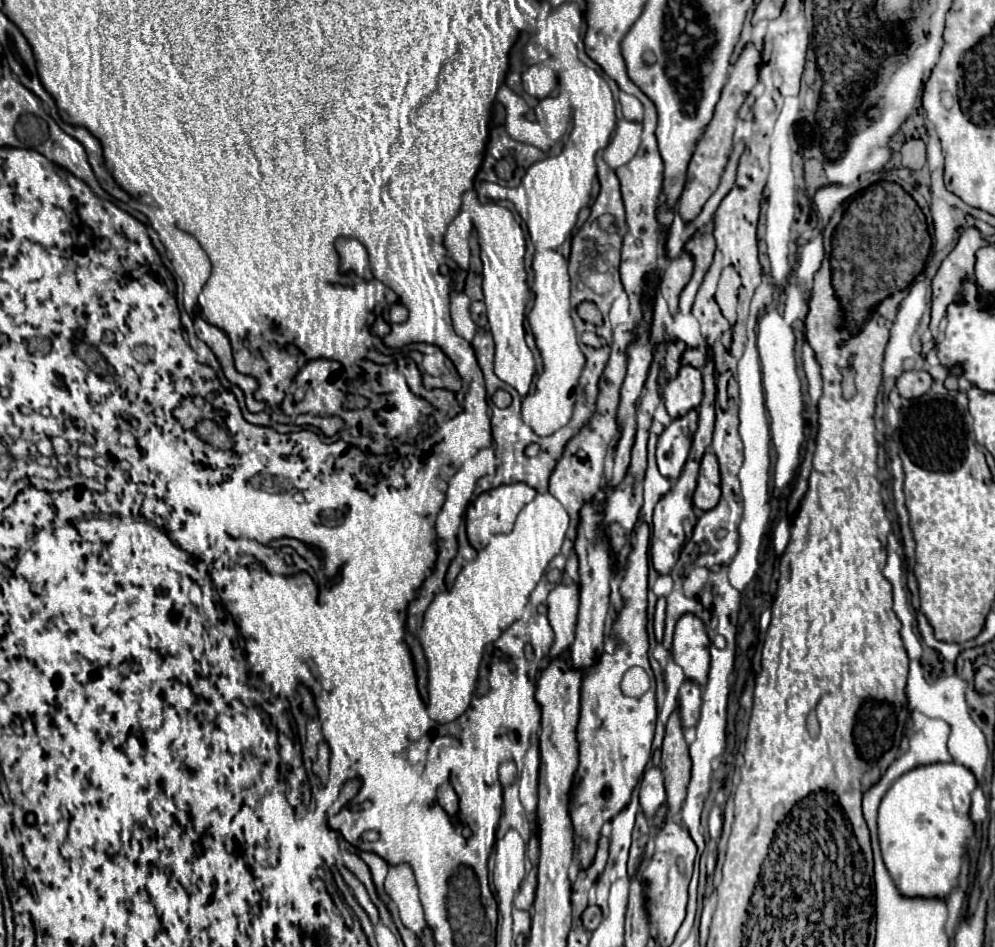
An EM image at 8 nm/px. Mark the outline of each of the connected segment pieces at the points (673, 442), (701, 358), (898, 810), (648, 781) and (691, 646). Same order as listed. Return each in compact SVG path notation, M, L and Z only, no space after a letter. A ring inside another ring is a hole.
M691 409L685 417L673 419L669 427L659 435L657 443L657 465L665 479L675 481L679 479L685 461L691 451L691 441L697 429L697 417L699 413Z
M685 349L683 357L681 357L681 365L691 365L701 369L705 365L705 355L701 349Z
M931 763L901 775L879 805L879 843L885 867L905 897L945 899L959 887L967 841L975 833L969 817L975 775L957 763Z
M651 767L645 771L639 785L639 803L647 819L655 815L659 805L665 801L665 785L659 767Z
M685 613L675 627L673 637L673 659L679 667L683 667L685 677L705 685L707 669L709 669L709 637L705 631L705 623L693 615Z

